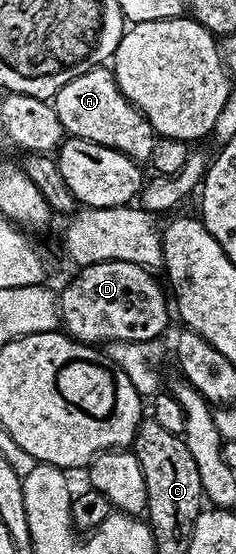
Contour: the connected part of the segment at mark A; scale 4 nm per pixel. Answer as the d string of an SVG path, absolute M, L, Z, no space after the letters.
M110 68L90 69L85 75L65 83L65 87L61 87L61 91L55 93L53 108L57 119L63 124L64 134L80 137L110 149L116 149L140 163L150 162L153 155L153 147L157 140L155 129L144 119L143 114L129 103L129 99L125 99L125 95L121 95L121 91L115 82L114 72Z

